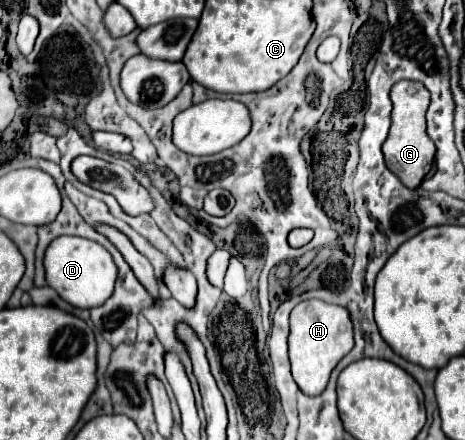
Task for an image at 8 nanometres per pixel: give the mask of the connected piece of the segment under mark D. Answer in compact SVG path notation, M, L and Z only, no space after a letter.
M59 236L49 244L45 252L45 272L49 286L77 308L101 306L113 294L117 280L117 266L111 254L101 244L79 236Z

